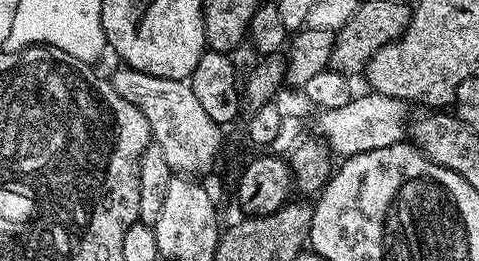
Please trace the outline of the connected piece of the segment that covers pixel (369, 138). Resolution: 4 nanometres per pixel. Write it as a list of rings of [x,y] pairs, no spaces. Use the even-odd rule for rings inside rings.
[[[365,93],[359,98],[358,95],[351,97],[350,102],[344,104],[344,108],[332,108],[331,110],[322,110],[319,113],[318,130],[322,133],[320,135],[321,141],[335,155],[349,156],[360,152],[372,152],[372,148],[388,148],[407,137],[407,103],[383,94]]]

